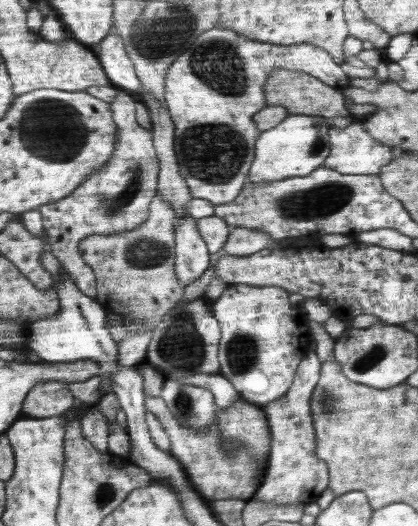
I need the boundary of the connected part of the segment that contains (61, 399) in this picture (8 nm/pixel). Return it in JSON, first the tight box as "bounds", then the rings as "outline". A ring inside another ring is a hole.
{"bounds":[24,380,74,418],"outline":[[[43,380],[31,389],[24,402],[24,411],[27,418],[48,418],[59,416],[73,403],[74,397],[67,388],[67,382]]]}

